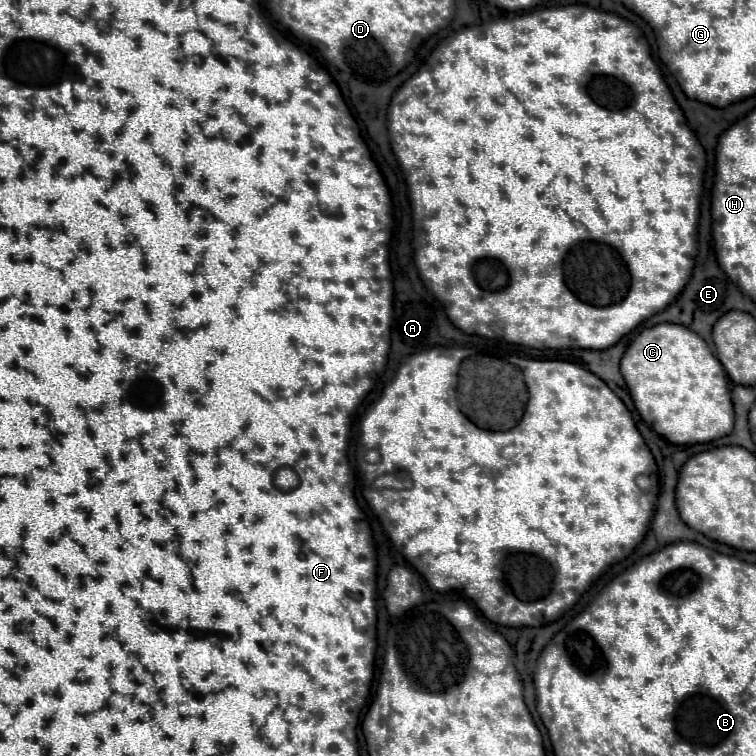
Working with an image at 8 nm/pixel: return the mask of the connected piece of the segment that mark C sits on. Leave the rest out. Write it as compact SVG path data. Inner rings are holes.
M662 322L642 330L626 348L620 372L644 424L668 442L706 444L732 432L734 408L724 366L690 328Z

